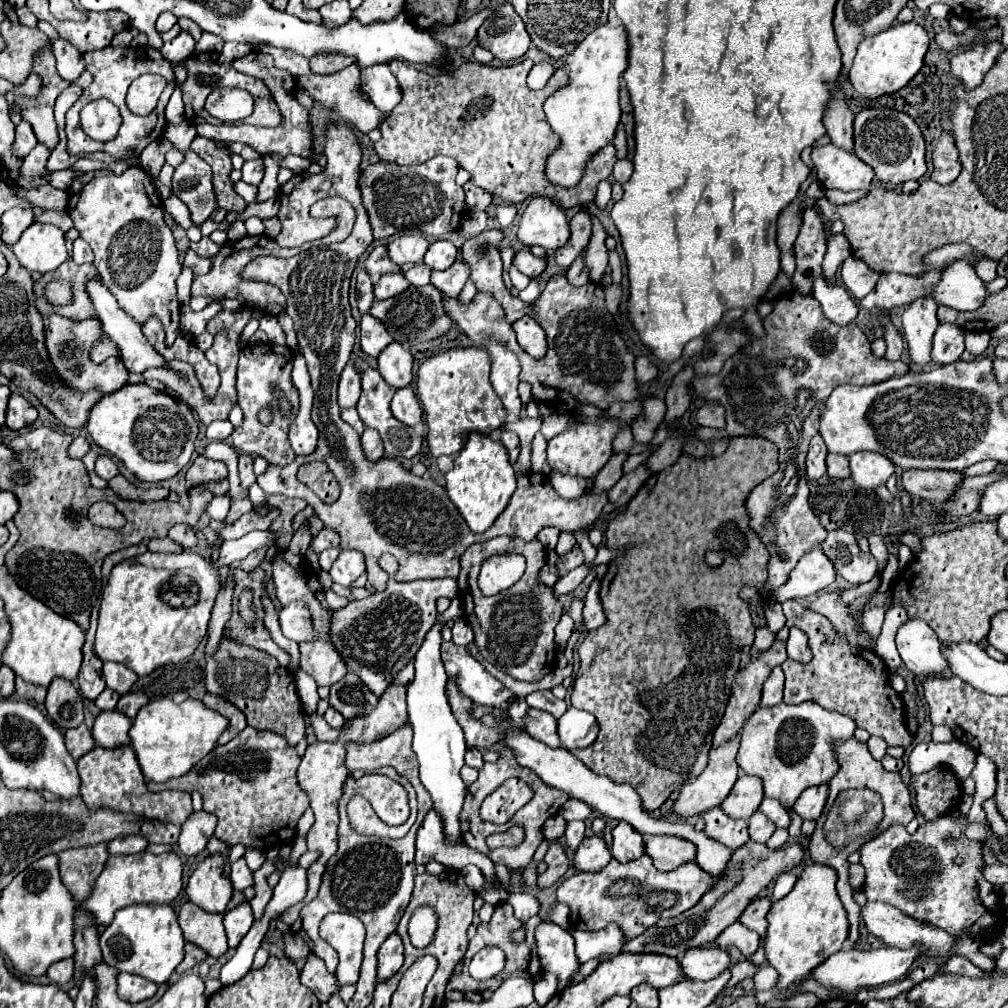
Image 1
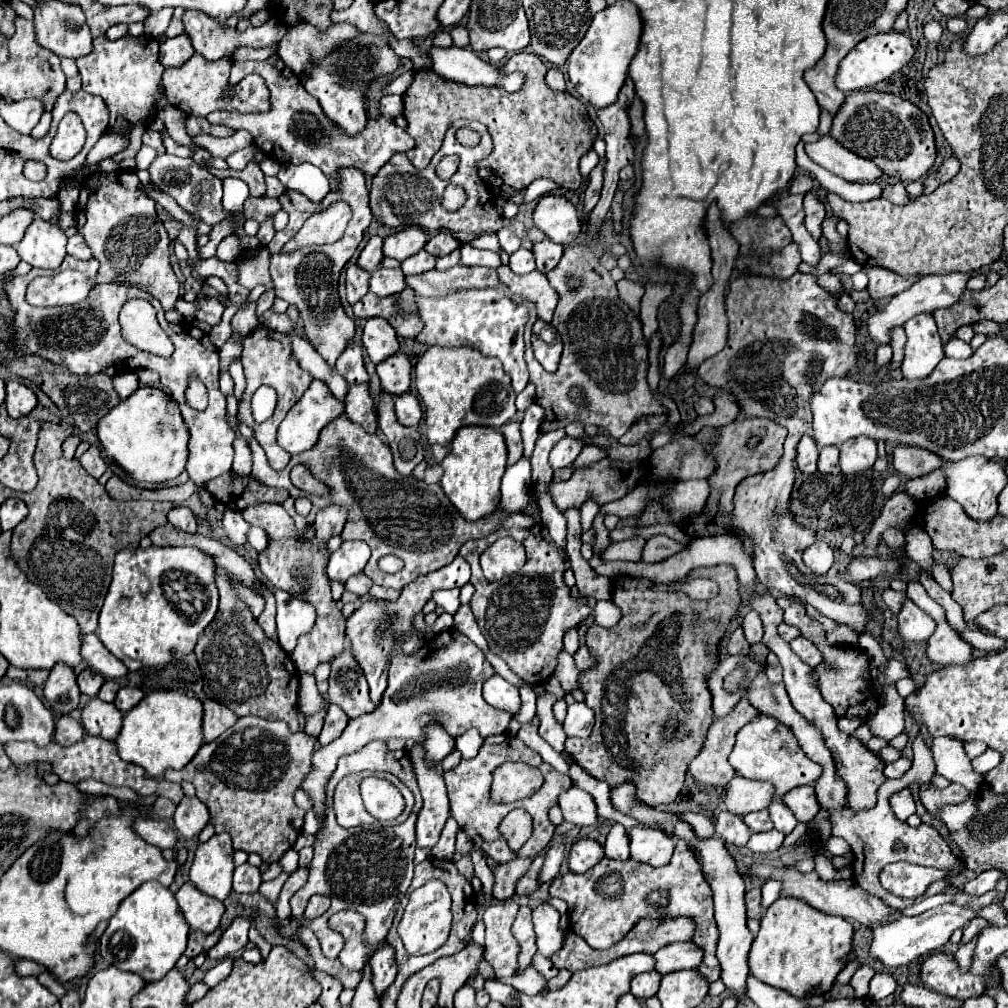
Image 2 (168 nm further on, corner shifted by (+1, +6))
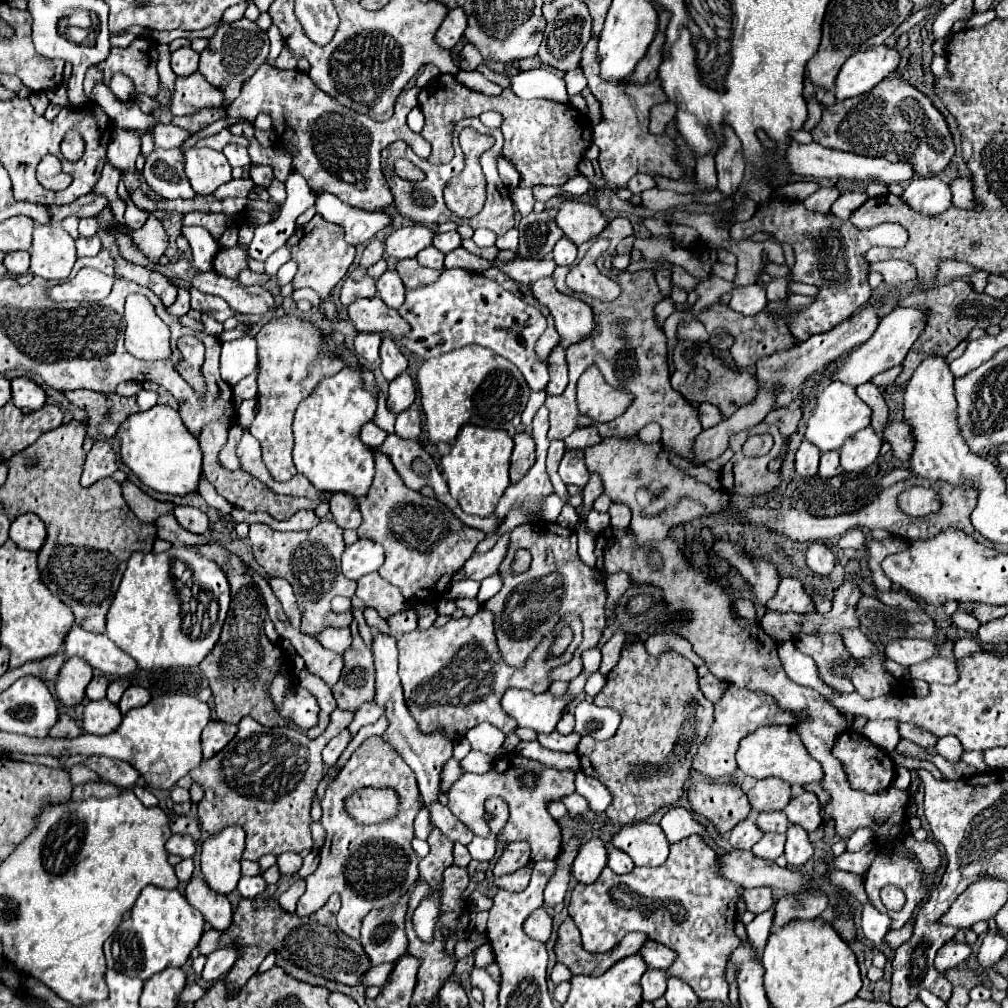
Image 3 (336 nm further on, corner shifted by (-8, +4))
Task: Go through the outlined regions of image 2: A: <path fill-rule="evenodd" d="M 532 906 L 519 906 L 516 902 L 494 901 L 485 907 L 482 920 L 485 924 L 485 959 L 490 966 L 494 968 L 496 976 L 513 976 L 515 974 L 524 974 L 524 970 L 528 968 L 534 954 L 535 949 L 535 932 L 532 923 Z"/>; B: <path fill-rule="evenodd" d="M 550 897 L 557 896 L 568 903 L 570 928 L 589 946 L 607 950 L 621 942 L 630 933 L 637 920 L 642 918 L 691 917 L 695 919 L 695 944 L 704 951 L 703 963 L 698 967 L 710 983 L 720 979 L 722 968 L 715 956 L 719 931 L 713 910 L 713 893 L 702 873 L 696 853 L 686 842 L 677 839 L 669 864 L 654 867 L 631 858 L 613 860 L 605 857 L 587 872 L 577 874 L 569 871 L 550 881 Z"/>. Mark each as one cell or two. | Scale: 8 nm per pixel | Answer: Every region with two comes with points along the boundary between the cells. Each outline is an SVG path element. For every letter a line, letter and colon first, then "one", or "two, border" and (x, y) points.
A: two, border (519, 906), (510, 926), (511, 934), (518, 945), (516, 973)
B: one

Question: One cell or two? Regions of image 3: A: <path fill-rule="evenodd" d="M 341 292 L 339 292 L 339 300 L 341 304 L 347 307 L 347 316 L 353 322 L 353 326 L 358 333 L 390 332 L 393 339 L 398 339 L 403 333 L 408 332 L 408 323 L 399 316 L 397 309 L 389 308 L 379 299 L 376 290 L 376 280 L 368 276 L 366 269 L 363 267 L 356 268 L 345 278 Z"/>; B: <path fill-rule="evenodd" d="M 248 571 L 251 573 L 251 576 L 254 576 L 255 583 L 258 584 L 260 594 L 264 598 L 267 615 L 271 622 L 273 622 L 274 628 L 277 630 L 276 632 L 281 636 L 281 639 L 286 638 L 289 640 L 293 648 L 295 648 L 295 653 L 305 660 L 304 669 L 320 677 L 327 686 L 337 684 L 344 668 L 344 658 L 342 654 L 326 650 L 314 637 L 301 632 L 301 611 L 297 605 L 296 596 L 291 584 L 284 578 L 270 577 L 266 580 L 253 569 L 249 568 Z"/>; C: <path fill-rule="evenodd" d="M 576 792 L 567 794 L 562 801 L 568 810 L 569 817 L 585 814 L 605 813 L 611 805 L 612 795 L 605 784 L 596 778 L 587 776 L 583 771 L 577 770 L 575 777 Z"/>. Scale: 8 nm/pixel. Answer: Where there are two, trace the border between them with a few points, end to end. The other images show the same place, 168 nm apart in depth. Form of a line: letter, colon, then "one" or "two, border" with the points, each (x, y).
A: two, border (376, 295), (355, 299), (346, 306)
B: two, border (267, 580), (267, 585), (278, 601), (287, 621), (293, 627), (299, 629)
C: two, border (576, 790), (587, 802), (591, 813)

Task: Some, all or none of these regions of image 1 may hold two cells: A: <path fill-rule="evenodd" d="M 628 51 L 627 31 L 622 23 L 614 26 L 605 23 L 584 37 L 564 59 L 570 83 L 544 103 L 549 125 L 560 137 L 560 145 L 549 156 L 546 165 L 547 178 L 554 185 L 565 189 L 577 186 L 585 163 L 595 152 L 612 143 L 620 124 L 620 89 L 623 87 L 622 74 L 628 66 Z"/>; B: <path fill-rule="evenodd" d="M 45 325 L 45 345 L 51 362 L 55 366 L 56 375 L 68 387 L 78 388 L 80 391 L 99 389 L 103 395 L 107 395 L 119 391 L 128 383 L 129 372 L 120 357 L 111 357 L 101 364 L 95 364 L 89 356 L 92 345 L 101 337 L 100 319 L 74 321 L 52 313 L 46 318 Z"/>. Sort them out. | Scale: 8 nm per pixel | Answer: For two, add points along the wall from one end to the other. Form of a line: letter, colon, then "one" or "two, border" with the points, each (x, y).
A: one
B: one

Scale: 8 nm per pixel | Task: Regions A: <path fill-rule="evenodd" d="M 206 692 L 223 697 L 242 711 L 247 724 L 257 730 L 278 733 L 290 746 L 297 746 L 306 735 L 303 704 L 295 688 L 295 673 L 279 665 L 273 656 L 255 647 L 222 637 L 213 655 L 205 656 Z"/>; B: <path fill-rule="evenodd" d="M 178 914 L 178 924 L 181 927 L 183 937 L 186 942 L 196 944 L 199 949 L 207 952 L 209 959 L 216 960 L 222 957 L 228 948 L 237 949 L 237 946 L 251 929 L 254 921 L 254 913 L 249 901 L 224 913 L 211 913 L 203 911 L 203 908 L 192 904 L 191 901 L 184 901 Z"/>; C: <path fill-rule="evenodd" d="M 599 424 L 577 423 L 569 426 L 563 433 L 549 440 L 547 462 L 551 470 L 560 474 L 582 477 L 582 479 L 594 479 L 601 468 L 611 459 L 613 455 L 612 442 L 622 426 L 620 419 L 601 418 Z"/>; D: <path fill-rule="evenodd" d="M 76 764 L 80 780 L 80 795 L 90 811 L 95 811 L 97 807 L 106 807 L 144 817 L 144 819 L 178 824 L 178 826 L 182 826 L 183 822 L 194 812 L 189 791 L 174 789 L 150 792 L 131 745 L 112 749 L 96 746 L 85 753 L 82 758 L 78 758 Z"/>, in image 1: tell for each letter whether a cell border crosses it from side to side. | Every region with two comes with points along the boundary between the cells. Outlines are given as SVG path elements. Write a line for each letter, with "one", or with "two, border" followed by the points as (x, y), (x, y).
A: one
B: two, border (224, 913), (223, 927), (228, 947)
C: one
D: one

